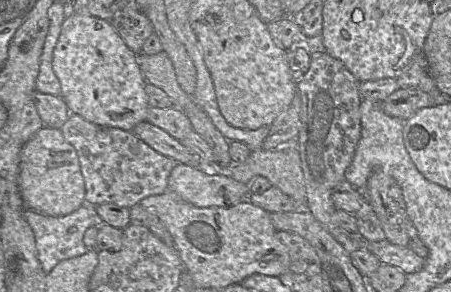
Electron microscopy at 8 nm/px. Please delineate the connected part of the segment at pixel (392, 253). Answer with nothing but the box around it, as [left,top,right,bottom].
[351,233,425,274]

